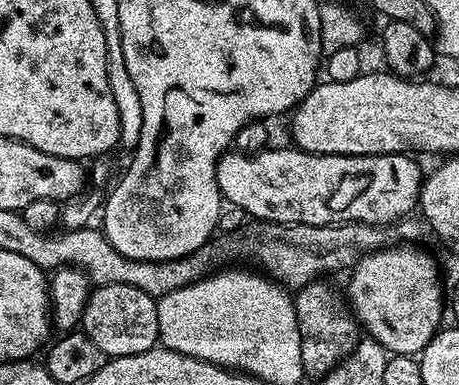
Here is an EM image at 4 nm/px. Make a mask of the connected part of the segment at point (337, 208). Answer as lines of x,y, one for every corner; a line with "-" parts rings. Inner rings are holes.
265,148
257,154
242,154
239,152
226,152
216,162
216,179
218,180
218,188
220,189
221,199
225,203
228,202
232,206
237,206
240,210
245,210
252,217
252,220
261,222
277,222
283,226
301,226
302,224
310,224
311,226
335,226
342,222
361,222
362,224
370,224
381,228
388,228
388,225
399,223
401,220
409,217
411,210
417,209
420,201
420,184
422,181
422,173
420,174
420,166
415,157
407,154
308,154
299,148
291,148
292,150
272,150
273,148

